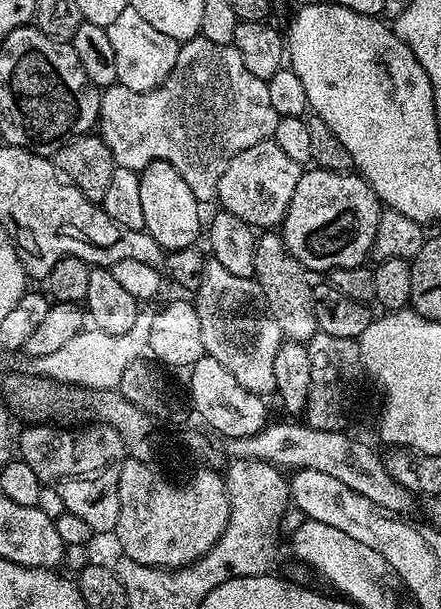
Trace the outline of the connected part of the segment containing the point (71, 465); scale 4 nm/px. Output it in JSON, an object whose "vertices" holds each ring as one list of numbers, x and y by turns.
{"vertices":[[30,423,25,426,26,430,19,432,16,437,16,449,20,454,21,460,28,463,28,467,32,467,32,471,36,471,36,479,42,481,43,486,52,491,56,491,56,495,60,495,60,499,64,499,64,507,67,513,72,515,80,515,80,519,84,519,84,523,88,523,88,527,92,527,95,534,107,533,113,534,116,527,116,519,120,519,120,495,118,494,118,484,120,483,120,467,126,460,128,454,126,452,126,444,122,442,122,437,112,427,107,425,99,425,97,423,89,423,83,429,57,429,54,423]]}

